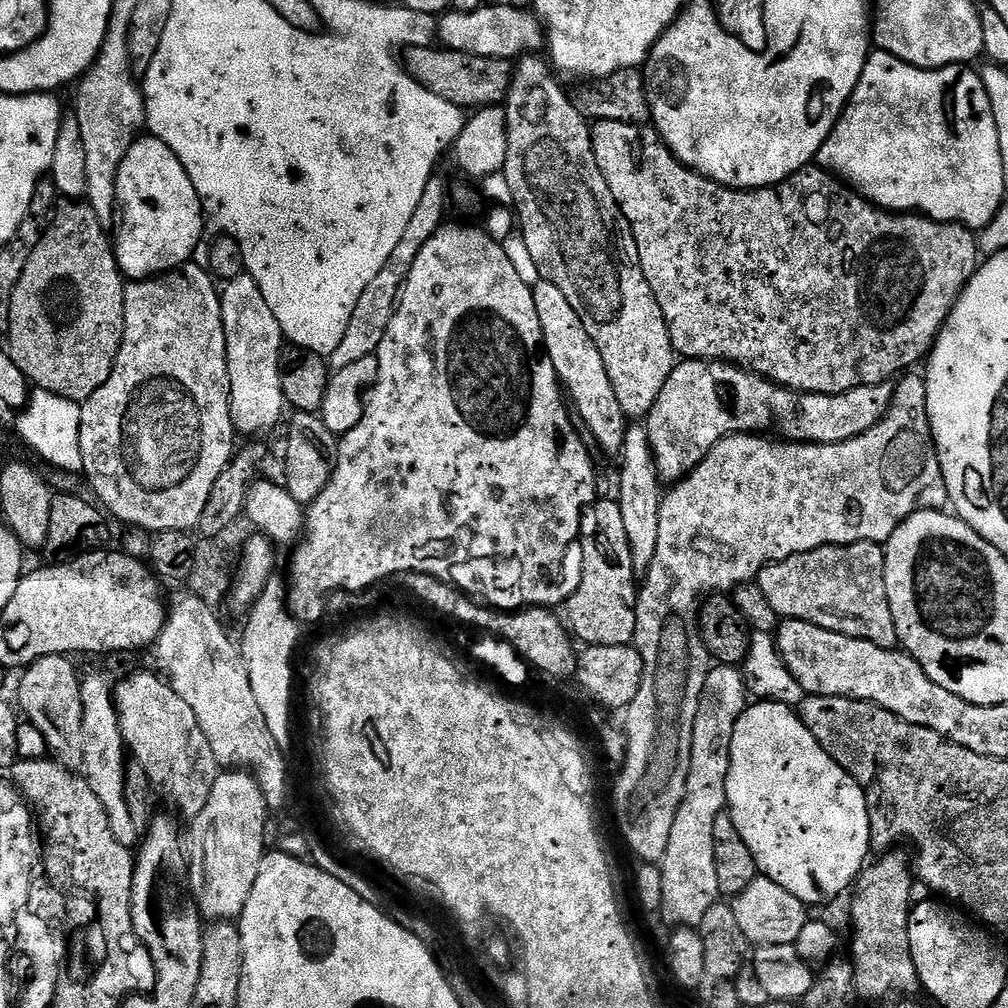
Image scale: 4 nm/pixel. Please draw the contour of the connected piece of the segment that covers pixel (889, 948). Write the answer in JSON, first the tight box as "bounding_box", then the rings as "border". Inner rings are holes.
{"bounding_box":[850,850,921,1001],"border":[[[888,850],[883,853],[881,860],[873,859],[871,863],[865,867],[860,873],[855,885],[852,896],[852,953],[850,959],[852,961],[852,973],[854,974],[854,982],[856,983],[856,995],[861,1001],[864,1000],[884,1000],[887,996],[912,996],[915,992],[921,991],[920,979],[918,978],[918,970],[914,966],[914,958],[910,950],[910,926],[908,925],[908,917],[910,909],[913,907],[914,899],[912,900],[912,880],[914,884],[914,872],[910,867],[910,860],[900,853],[900,850]]]}

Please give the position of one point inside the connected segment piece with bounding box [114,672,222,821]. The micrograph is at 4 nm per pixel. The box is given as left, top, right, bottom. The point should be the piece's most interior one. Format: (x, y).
(160, 731)

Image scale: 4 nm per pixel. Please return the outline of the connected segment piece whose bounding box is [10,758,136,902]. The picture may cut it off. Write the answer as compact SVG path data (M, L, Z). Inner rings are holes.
M51 758L17 759L10 769L10 775L12 775L11 783L15 784L34 813L34 820L42 837L42 860L70 860L68 872L72 872L74 881L79 881L79 886L87 888L96 886L98 892L102 888L104 898L112 900L112 894L120 894L122 902L124 898L132 898L132 883L136 869L133 849L122 846L122 842L114 838L114 830L110 830L110 818L106 818L106 810L102 810L102 802L98 802L98 797L94 795L94 790L90 790L83 775L62 767Z

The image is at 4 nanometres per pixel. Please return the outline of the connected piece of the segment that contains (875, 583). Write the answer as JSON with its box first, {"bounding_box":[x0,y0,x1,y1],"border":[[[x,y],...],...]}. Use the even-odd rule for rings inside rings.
{"bounding_box":[758,542,900,649],"border":[[[874,542],[857,544],[831,544],[806,554],[794,554],[775,564],[767,564],[760,572],[758,583],[766,602],[774,606],[777,617],[786,620],[801,620],[850,638],[869,640],[874,646],[895,649],[900,644],[900,635],[894,626],[894,614],[890,610],[890,598],[886,598],[886,558],[884,548]]]}

